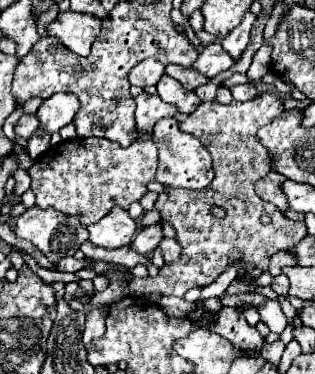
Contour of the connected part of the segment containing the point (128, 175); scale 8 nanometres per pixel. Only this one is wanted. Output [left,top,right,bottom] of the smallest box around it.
[29,94,177,226]

